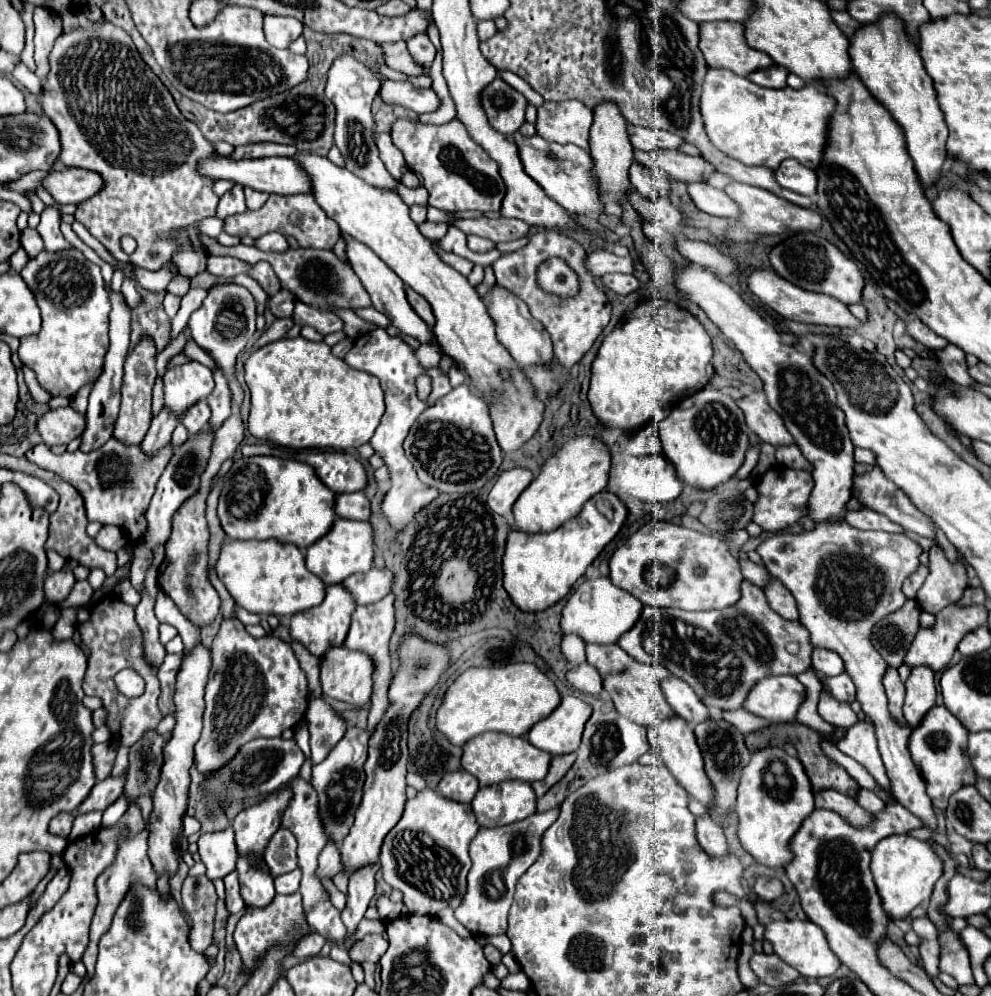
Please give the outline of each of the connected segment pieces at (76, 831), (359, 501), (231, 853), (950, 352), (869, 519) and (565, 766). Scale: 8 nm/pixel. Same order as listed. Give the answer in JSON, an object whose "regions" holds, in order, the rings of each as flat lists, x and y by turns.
{"regions":[[[88,813,88,815,74,817,74,827,72,827,70,837,78,839,78,837,84,837,84,835,96,831,100,827,100,819,102,819,102,813]],[[362,491,344,493,336,497,336,515,344,519,368,521,370,519,370,501]],[[234,829,204,833,198,839,198,853,206,865,208,879,222,879,236,869,238,849,234,843]],[[946,345,944,349,938,349,934,351,936,359,940,361,942,369,946,371,946,375,956,381,958,385,966,385,966,387,972,387,974,381,972,377,968,375,968,367,966,367,966,361,964,361,964,351,956,345]],[[858,509,858,511,846,511,844,519,858,529,880,529,880,531,888,531,888,533,904,533,904,529,900,525,894,525,888,517,882,517,880,513,872,511,872,509]],[[570,753,570,755,556,755,556,757,552,757,548,775,546,775,542,781,532,783,532,787,534,787,534,791,536,791,536,797,542,797,554,783,558,783,558,781,566,775,566,771,574,765,574,761,576,761,576,753]]]}

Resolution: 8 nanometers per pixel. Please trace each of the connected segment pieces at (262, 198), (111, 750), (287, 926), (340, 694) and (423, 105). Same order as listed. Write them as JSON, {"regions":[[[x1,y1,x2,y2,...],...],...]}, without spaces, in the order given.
{"regions":[[[244,187,244,195,246,195,246,207,248,209,258,209,268,199,268,193,262,193,262,191,256,191,256,189,250,189,250,187]],[[98,743,92,747,94,755,94,769,96,769,96,779,106,779,112,771,114,757,116,757,116,743]],[[300,893,294,895,276,895,274,901,262,909,258,907,246,907,246,913,240,917,236,931,234,931,234,941,236,947,242,955,242,961,246,965,246,971,252,971,254,967,254,957,262,951,266,951,268,947,274,945,292,945,296,941,300,941,304,935,308,935,310,931,314,931,308,921,304,919,304,909,302,909,302,897]],[[336,647,322,657,322,691,330,699,362,707,370,701,374,661,360,651]],[[384,79,378,95,380,95,382,103,412,109,414,113,430,113,440,105,438,95,432,89,418,87,410,81]]]}

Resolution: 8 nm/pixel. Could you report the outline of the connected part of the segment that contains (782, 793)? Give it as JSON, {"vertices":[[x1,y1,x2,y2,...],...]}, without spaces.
{"vertices":[[768,747,752,753,750,763,744,767,738,787,736,815,738,815,738,841,746,853,760,865,772,869,784,869,792,861,788,849,790,839,800,829,802,821,814,811,814,793,810,779,804,773,802,763,796,757,786,755,778,747]]}

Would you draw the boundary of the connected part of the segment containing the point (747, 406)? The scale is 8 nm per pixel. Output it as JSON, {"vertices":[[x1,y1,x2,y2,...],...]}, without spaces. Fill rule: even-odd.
{"vertices":[[754,391,742,399,738,399,740,409,744,411,746,425,750,431,754,431,764,443,770,443,774,447,790,445,792,437,788,429,784,427,784,421,774,409,770,409,764,391]]}

